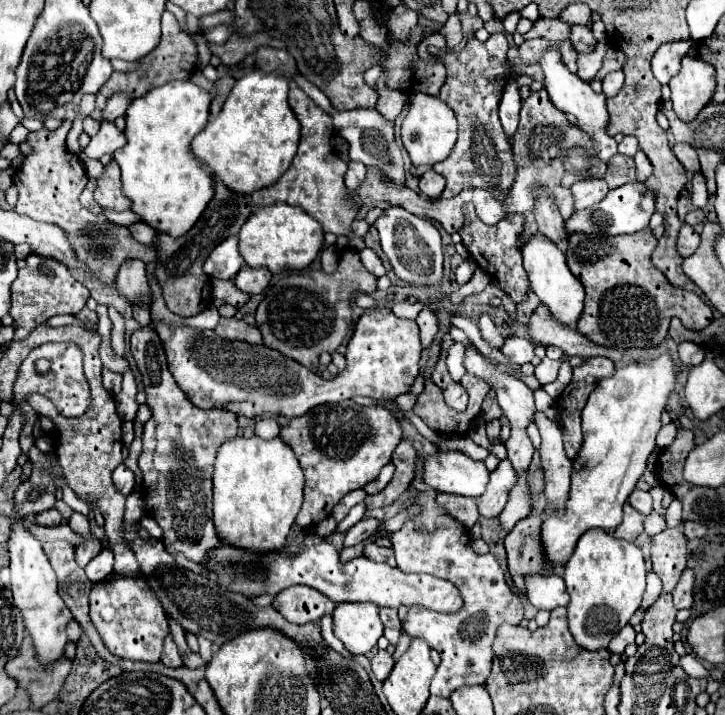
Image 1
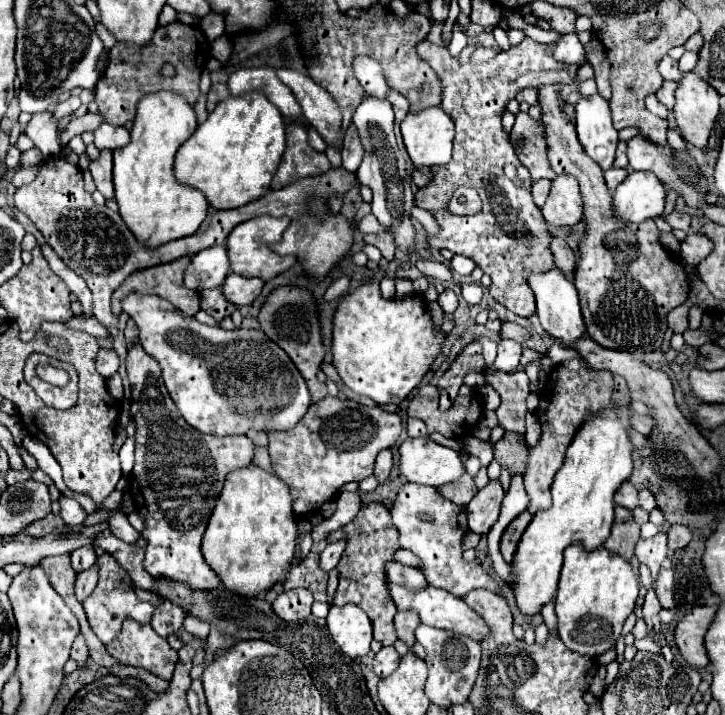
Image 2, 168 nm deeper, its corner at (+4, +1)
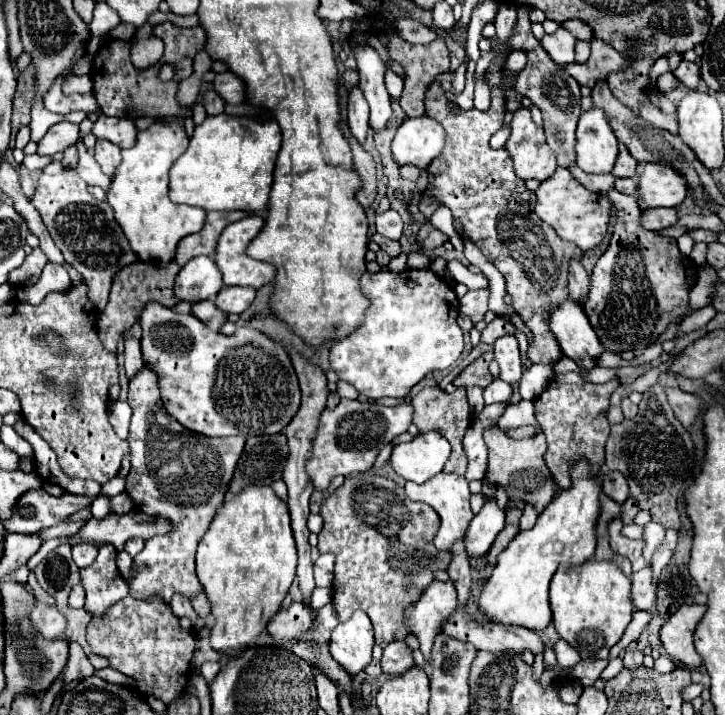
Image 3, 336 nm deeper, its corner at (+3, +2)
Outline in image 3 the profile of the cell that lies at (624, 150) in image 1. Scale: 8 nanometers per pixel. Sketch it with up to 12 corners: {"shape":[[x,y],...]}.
{"shape":[[623,145],[613,169],[615,179],[633,177],[637,161]]}

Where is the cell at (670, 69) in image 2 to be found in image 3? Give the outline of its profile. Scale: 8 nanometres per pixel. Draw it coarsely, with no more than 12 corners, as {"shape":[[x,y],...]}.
{"shape":[[681,61],[673,75],[689,89],[701,81],[699,65]]}

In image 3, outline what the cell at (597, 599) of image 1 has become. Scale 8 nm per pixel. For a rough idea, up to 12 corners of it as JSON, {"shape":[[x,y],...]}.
{"shape":[[609,561],[557,571],[557,633],[607,659],[633,617],[629,577]]}

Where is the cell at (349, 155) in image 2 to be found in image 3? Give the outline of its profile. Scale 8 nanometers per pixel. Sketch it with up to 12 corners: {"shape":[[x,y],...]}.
{"shape":[[359,87],[349,93],[347,125],[363,143],[369,129],[369,105]]}

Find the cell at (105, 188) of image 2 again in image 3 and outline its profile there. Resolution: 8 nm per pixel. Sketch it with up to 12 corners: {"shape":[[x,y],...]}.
{"shape":[[99,139],[95,159],[113,177],[121,163],[121,149]]}

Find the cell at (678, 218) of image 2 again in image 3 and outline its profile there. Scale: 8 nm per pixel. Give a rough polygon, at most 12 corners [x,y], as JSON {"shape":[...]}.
{"shape":[[647,207],[641,227],[657,231],[677,221],[675,209]]}

